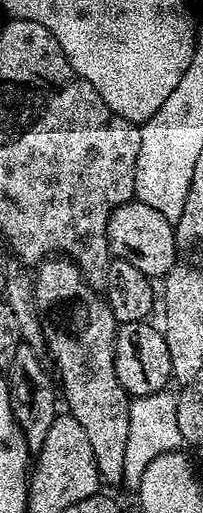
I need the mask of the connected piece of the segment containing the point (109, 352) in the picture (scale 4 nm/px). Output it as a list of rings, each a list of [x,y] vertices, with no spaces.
[[[53,256],[37,265],[34,270],[33,284],[34,300],[37,302],[38,312],[40,313],[42,328],[44,329],[44,345],[46,354],[56,361],[55,373],[58,375],[58,386],[62,391],[62,402],[66,405],[67,413],[74,416],[74,420],[78,420],[78,424],[82,424],[82,428],[86,428],[86,436],[90,439],[90,449],[94,451],[94,464],[98,464],[98,472],[100,473],[101,483],[112,486],[120,486],[124,481],[124,465],[126,464],[126,436],[130,436],[130,396],[122,388],[122,384],[118,380],[118,376],[114,372],[114,344],[116,343],[116,332],[118,323],[116,317],[110,312],[108,307],[108,299],[101,296],[97,291],[85,282],[80,267],[75,262],[63,257]]]

